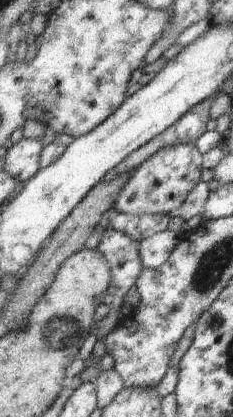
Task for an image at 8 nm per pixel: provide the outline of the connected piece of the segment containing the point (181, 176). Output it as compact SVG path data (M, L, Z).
M180 144L161 149L131 173L115 201L114 209L133 216L172 213L174 209L181 207L191 191L202 182L200 177L205 168L204 162L203 154L195 144Z

